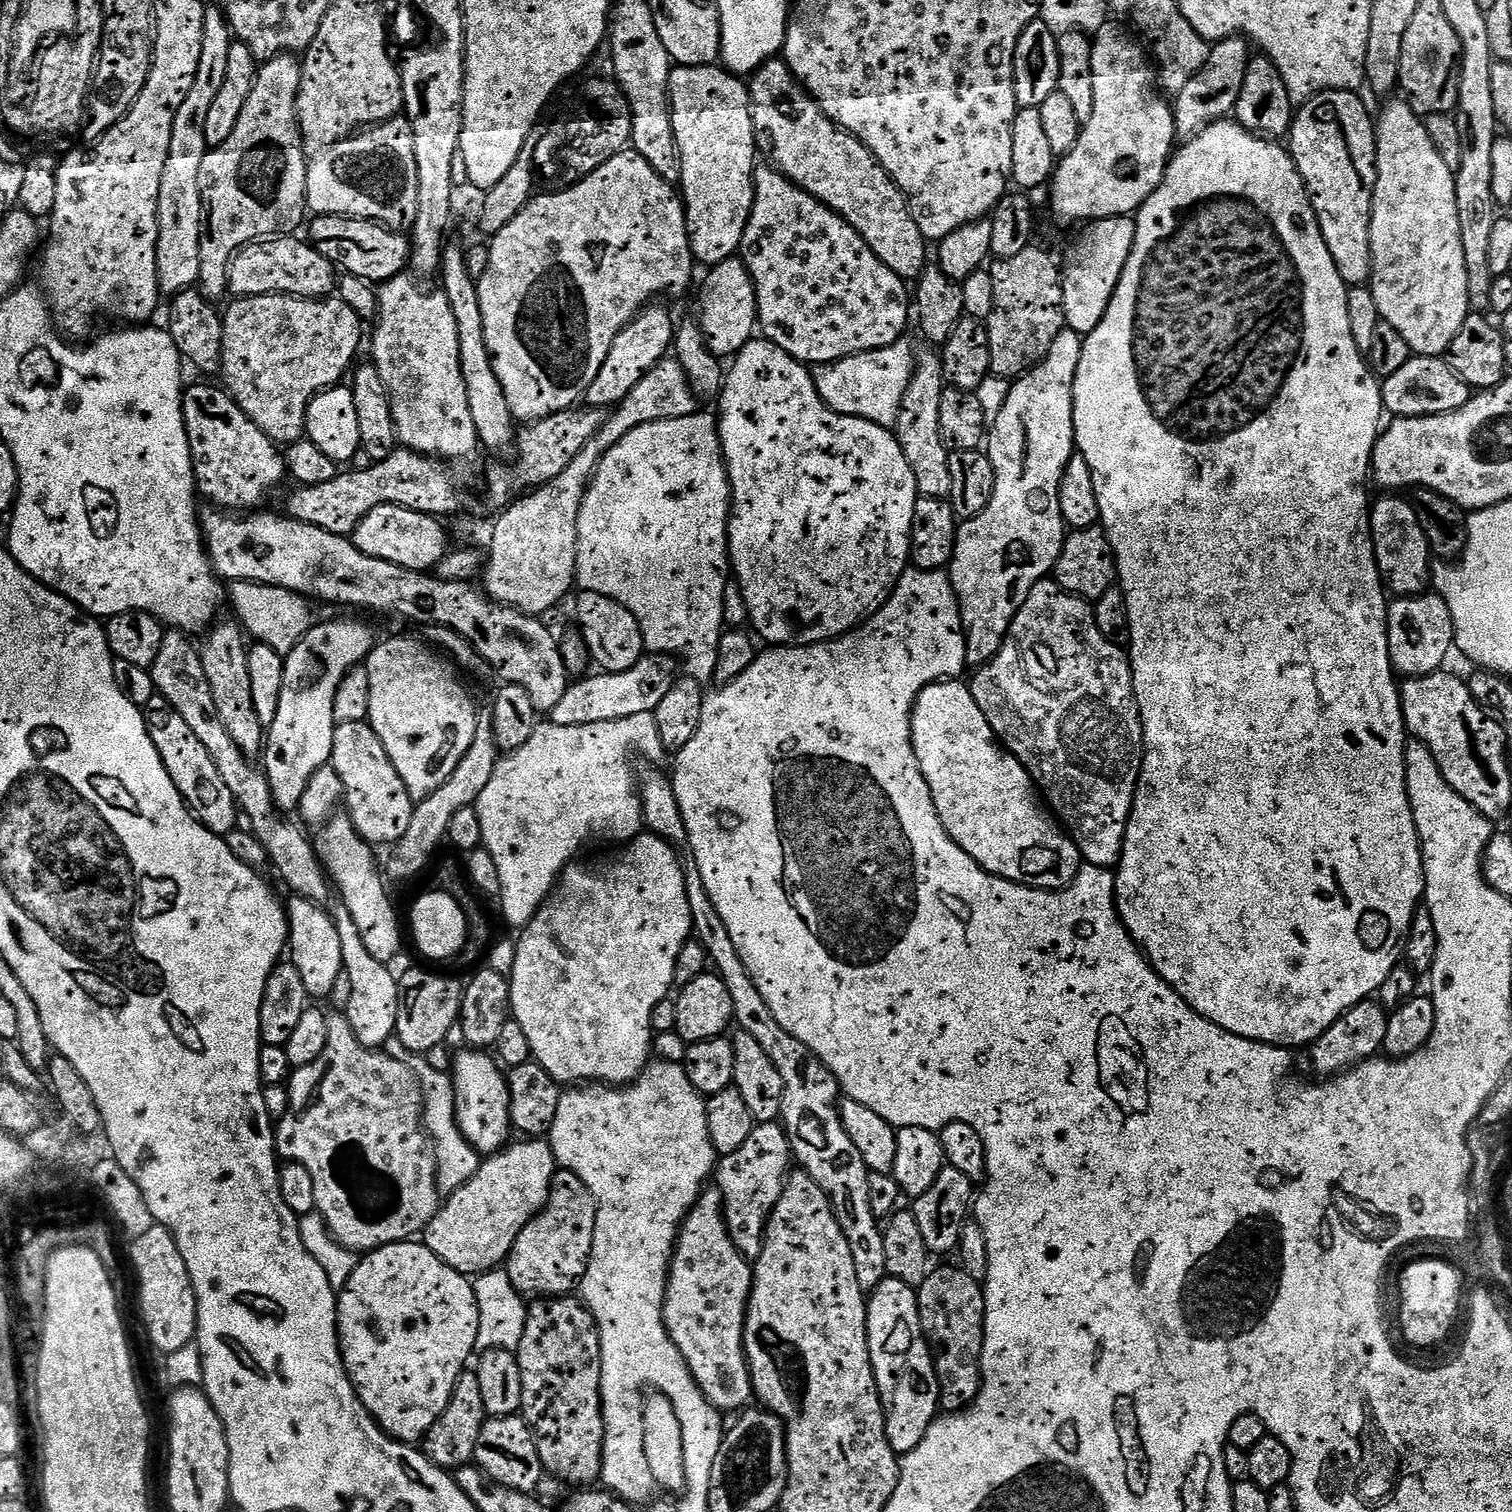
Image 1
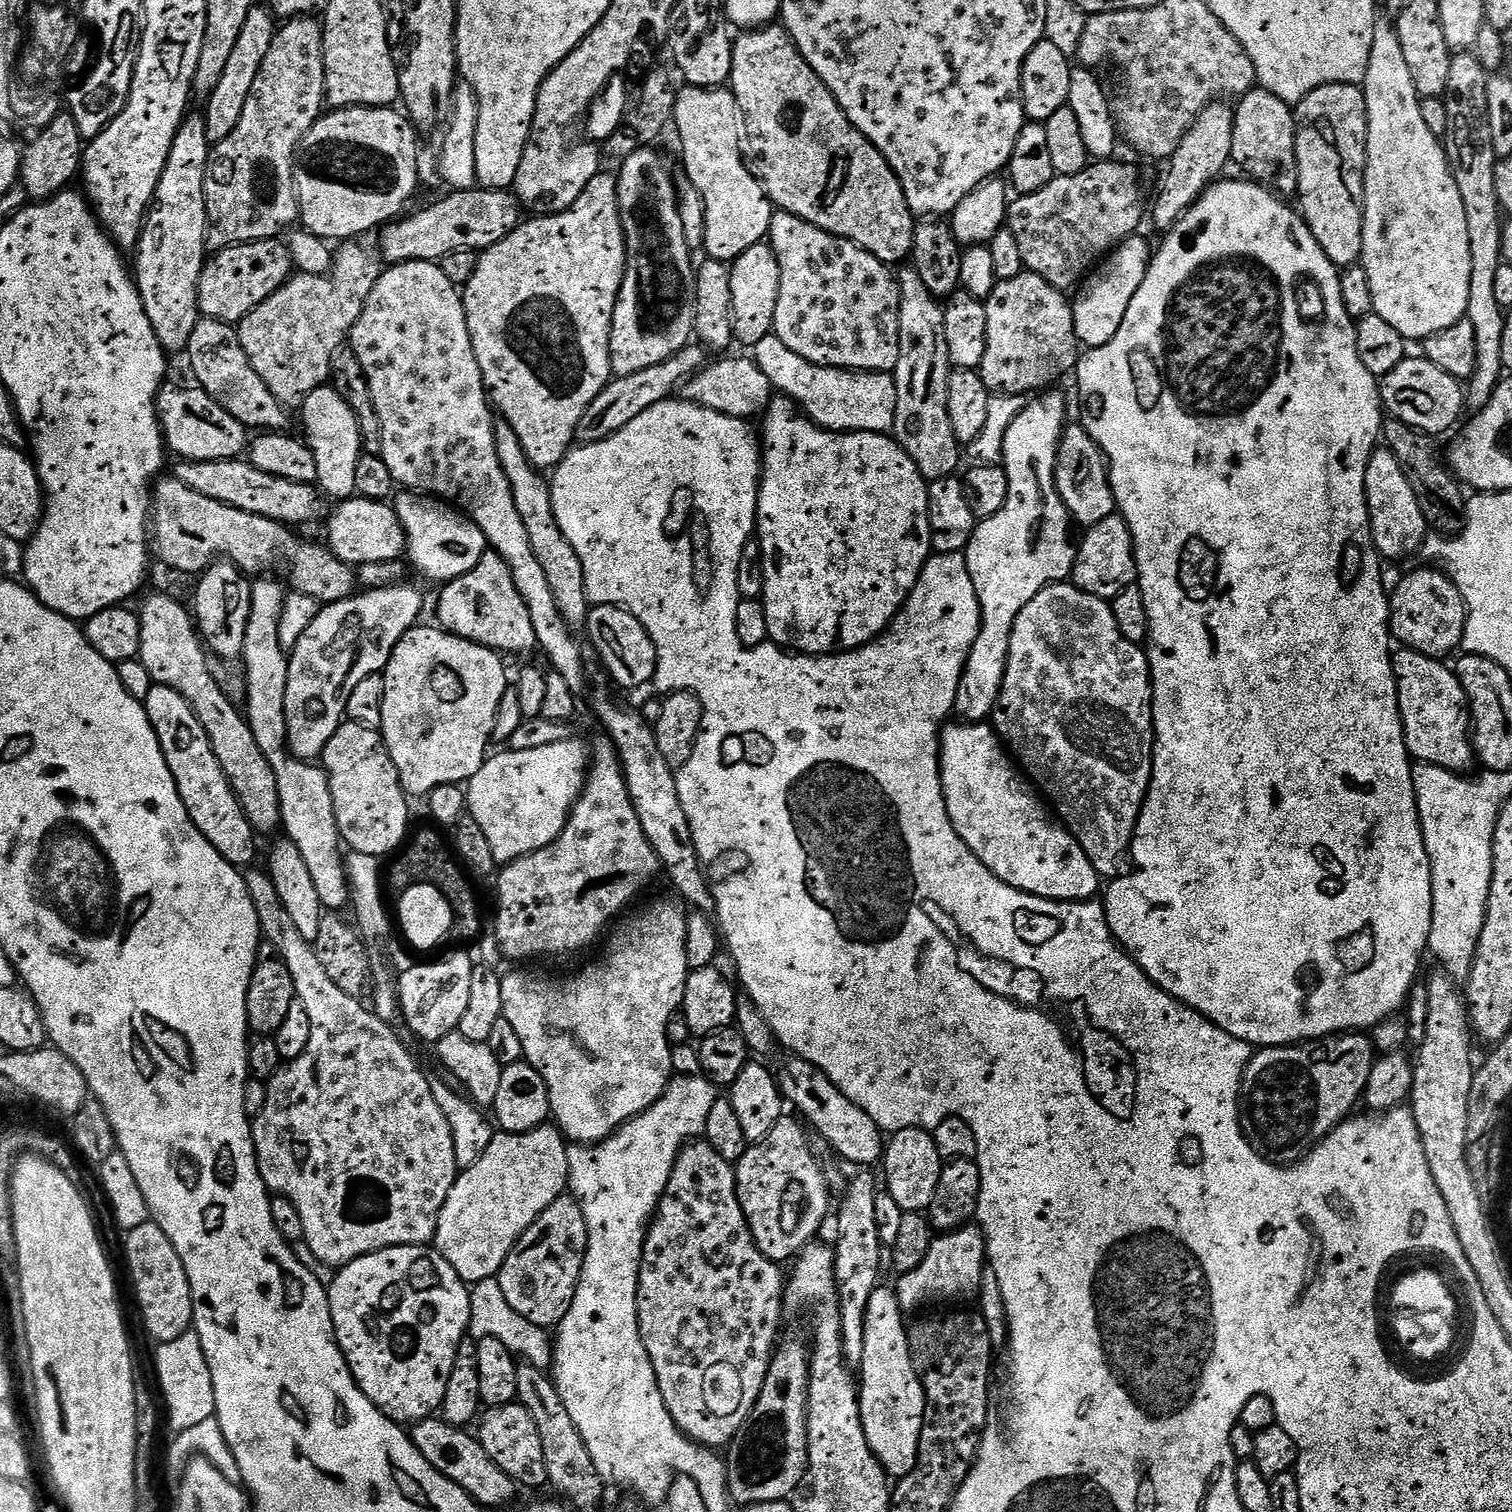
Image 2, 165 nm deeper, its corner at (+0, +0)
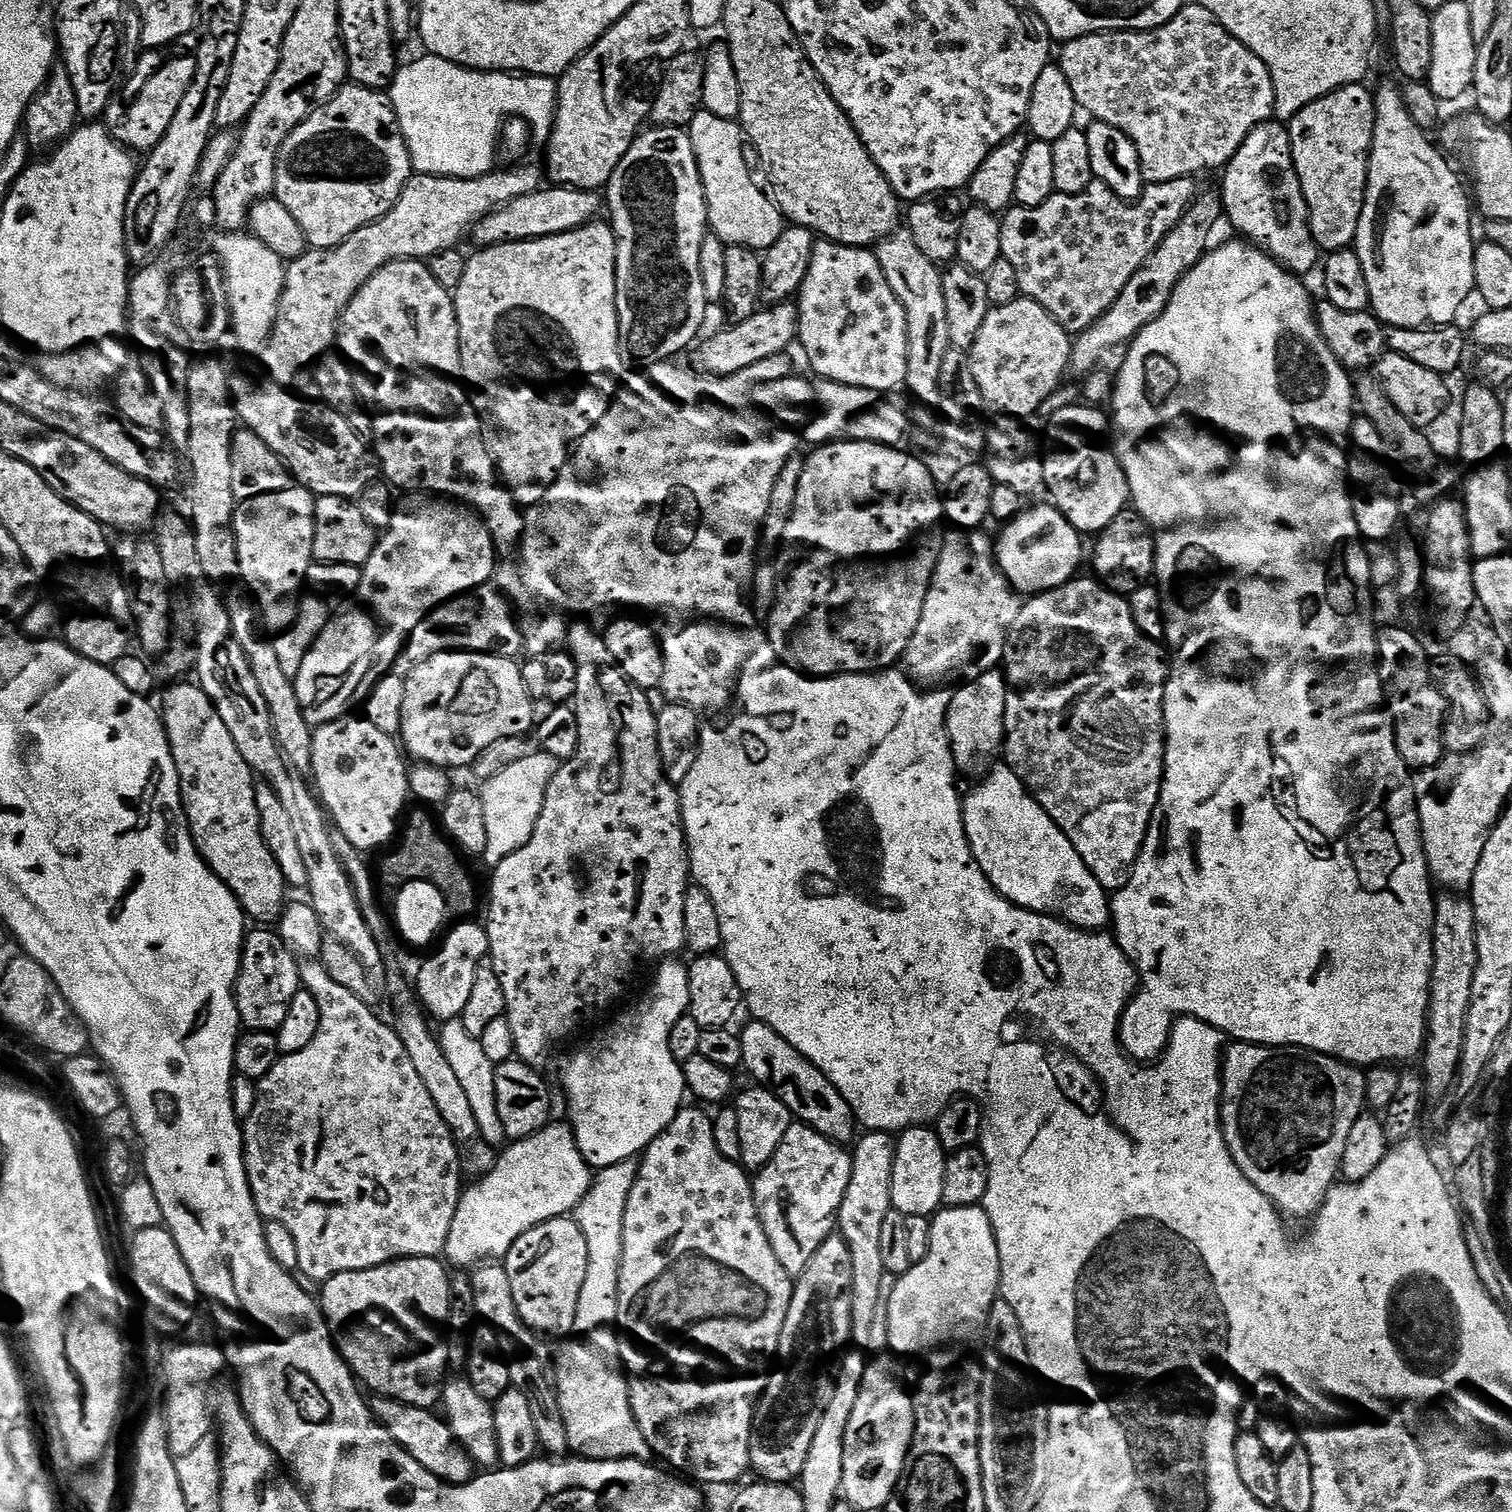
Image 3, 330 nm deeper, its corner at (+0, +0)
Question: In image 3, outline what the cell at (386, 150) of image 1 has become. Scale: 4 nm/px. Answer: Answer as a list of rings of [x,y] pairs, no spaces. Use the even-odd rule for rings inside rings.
[[[345,83],[325,104],[313,107],[308,117],[288,135],[286,142],[282,142],[276,159],[274,195],[290,214],[294,214],[312,248],[338,246],[346,242],[354,230],[382,218],[382,214],[398,202],[406,182],[414,174],[397,109],[384,95],[379,88]]]

